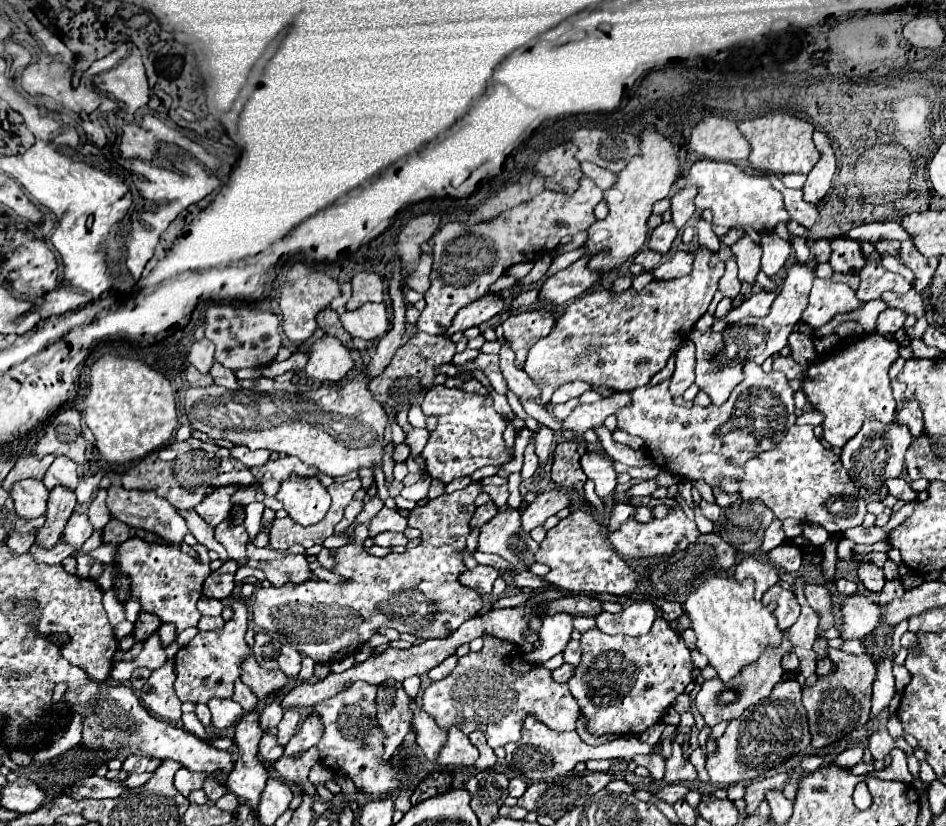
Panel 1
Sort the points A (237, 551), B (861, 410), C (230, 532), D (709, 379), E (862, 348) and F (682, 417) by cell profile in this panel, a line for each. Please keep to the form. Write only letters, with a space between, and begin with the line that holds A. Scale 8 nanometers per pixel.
A C
B E
D
F

